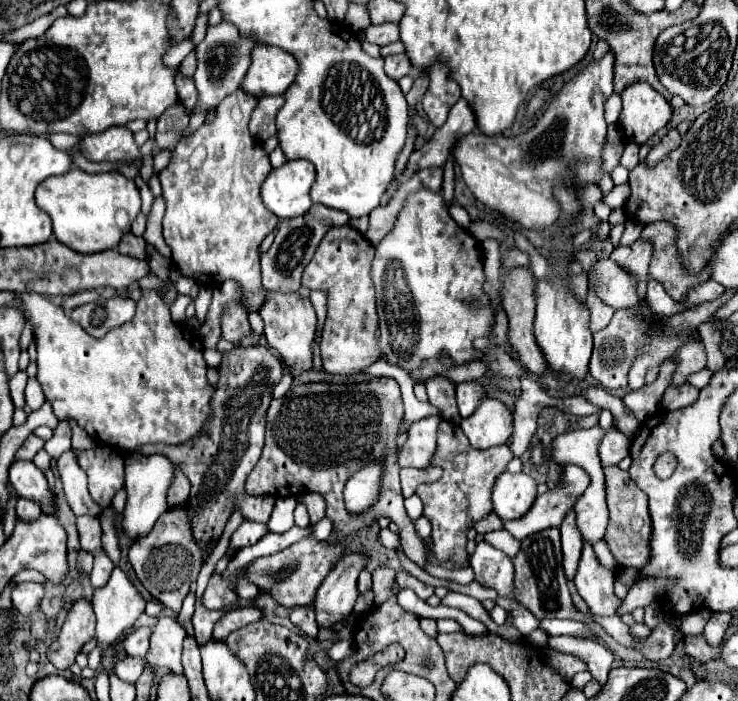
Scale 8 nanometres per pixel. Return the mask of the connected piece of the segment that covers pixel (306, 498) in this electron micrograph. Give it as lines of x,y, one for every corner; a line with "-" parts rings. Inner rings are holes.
305,492
297,498
297,502
305,504
307,506
307,512
311,516
311,522
319,522
323,516
325,516
325,500
323,496
319,496
317,492

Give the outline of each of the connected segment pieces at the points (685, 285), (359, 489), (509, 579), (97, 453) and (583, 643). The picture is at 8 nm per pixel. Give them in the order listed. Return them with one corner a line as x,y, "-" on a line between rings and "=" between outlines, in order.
663,220
663,222
647,224
641,236
649,238
655,246
655,252
653,252
653,258
649,264
649,274
651,274
651,278
659,280
665,286
665,290
673,296
673,300
683,302
687,298
689,290
693,290
695,286
699,286
711,278
709,264
697,274
691,274
685,270
683,258
679,256
679,250
675,246
677,230
671,222
=
373,460
365,464
351,480
345,484
345,508
351,516
359,516
365,510
369,510
377,498
381,488
381,476
383,476
383,464
381,460
=
479,540
475,552
471,554
471,568
475,570
475,580
483,588
493,588
497,590
497,596
515,600
513,560
505,552
499,552
497,548
491,548
487,542
=
97,446
85,452
77,452
79,466
89,476
89,494
101,506
107,508
113,496
125,486
123,456
107,446
=
551,636
549,646
559,652
575,654
577,658
587,662
587,670
593,674
593,678
605,684
613,664
613,652
609,648
605,648
597,640
581,640
573,636

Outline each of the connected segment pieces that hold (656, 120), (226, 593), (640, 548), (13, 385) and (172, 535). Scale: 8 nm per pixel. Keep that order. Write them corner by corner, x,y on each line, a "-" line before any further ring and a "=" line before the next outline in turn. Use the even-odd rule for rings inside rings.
631,84
631,88
625,88
621,98
623,112
619,128
625,140
637,146
645,144
657,130
665,128
673,116
671,104
649,84
=
219,574
211,576
211,580
207,584
207,590
201,596
201,604
207,610
219,610
223,606
235,604
237,600
239,600
239,596
231,590
231,586
=
605,466
603,472
605,472
605,494
609,508
609,526
605,532
605,542
617,566
641,568
649,560
649,538
651,538
647,494
631,480
627,470
621,470
619,466
=
17,370
17,374
11,378
9,388
11,388
11,398
15,408
25,406
25,386
27,386
27,372
25,370
=
179,506
161,514
153,530
143,540
137,540
129,550
129,562
133,564
139,582
153,598
177,614
181,610
183,598
189,594
191,582
197,580
197,574
203,566
203,552
199,552
199,544
195,544
195,538
191,536
187,510
187,506

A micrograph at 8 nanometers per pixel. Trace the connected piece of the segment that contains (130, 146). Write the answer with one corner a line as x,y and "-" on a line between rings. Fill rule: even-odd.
125,126
83,136
79,150
91,162
131,162
141,158
139,146
133,140
133,132

